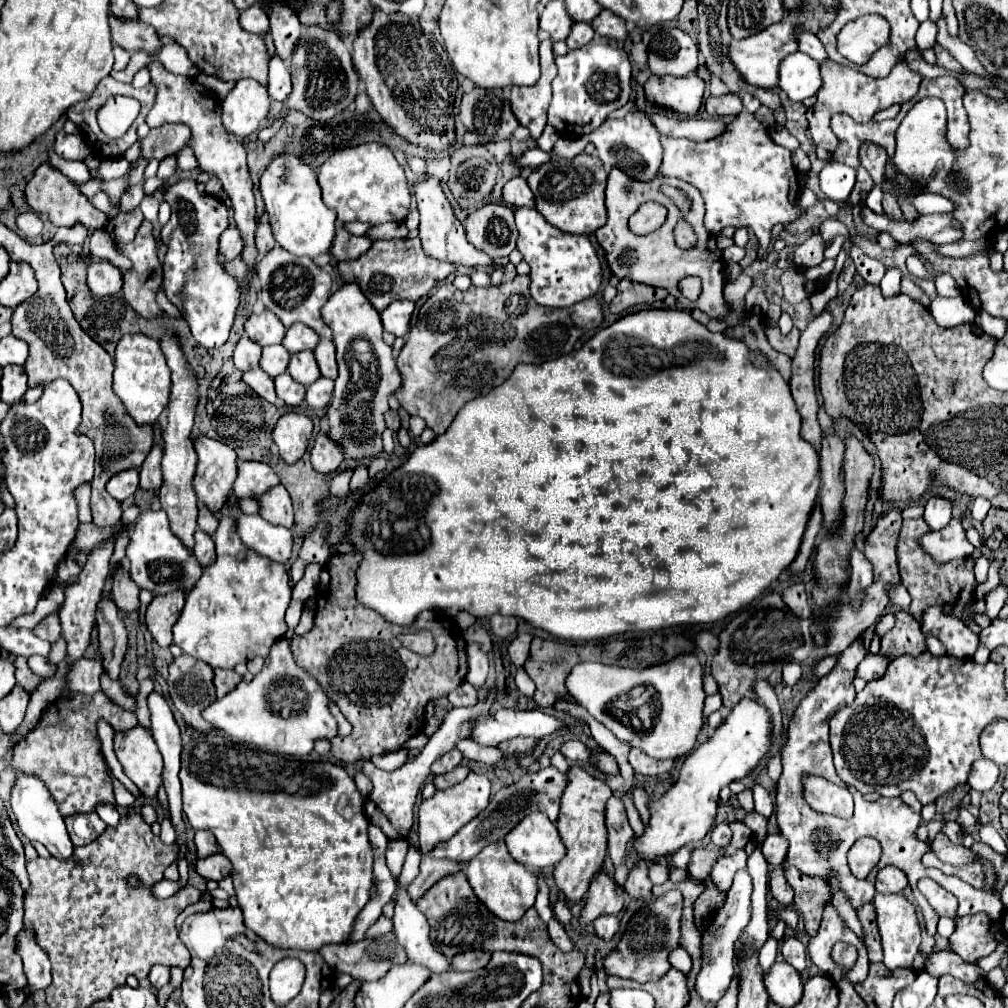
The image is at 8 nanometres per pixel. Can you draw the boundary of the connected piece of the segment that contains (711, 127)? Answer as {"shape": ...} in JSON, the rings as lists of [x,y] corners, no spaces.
{"shape":[[[653,114],[651,116],[655,128],[665,134],[665,136],[673,136],[673,138],[691,138],[695,142],[705,142],[709,138],[719,138],[721,134],[725,134],[727,124],[719,122],[719,120],[695,120],[695,118],[687,118],[687,120],[673,120],[661,114]]]}

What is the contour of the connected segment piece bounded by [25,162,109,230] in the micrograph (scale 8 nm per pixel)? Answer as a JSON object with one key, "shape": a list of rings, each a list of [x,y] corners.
{"shape":[[[47,162],[41,164],[35,170],[35,176],[27,182],[25,188],[25,198],[27,204],[37,212],[37,214],[45,214],[51,224],[55,226],[65,226],[65,228],[73,228],[75,224],[83,224],[87,230],[97,230],[97,228],[107,228],[107,216],[103,212],[99,212],[87,196],[83,196],[79,192],[79,188],[67,178],[63,176],[59,170],[51,168]]]}

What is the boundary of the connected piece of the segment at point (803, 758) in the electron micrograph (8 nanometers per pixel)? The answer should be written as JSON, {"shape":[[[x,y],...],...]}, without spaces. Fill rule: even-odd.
{"shape":[[[861,640],[853,642],[839,656],[837,668],[831,674],[823,676],[819,680],[819,684],[801,700],[799,708],[795,710],[795,714],[789,722],[789,738],[781,750],[783,774],[777,782],[777,826],[779,826],[781,834],[789,840],[787,862],[809,876],[829,878],[829,870],[835,870],[853,908],[859,908],[861,904],[867,904],[873,900],[875,876],[877,876],[879,868],[885,868],[885,866],[901,868],[909,878],[915,900],[923,912],[925,928],[927,928],[929,936],[935,936],[939,916],[929,906],[927,898],[917,890],[917,882],[923,876],[933,878],[943,888],[947,888],[951,894],[957,896],[957,900],[959,900],[957,916],[987,912],[991,916],[991,920],[997,920],[1003,914],[1003,904],[1001,904],[1001,898],[997,892],[989,894],[985,890],[977,890],[955,876],[947,876],[937,868],[925,868],[921,864],[921,856],[929,850],[929,844],[915,840],[915,830],[921,824],[921,816],[917,812],[913,812],[901,798],[877,798],[875,802],[867,802],[859,790],[853,790],[853,787],[848,786],[849,792],[855,798],[855,814],[847,820],[831,816],[831,814],[821,814],[821,812],[813,810],[803,798],[803,776],[823,776],[831,782],[837,782],[838,776],[833,768],[833,756],[831,756],[831,746],[829,746],[829,720],[837,710],[841,710],[845,704],[851,704],[855,700],[855,686],[853,686],[855,670],[859,666],[859,662],[865,658],[865,654],[867,652],[865,652]],[[863,836],[877,838],[883,844],[883,854],[881,854],[879,864],[871,870],[871,874],[865,880],[857,880],[847,866],[847,852]]]}

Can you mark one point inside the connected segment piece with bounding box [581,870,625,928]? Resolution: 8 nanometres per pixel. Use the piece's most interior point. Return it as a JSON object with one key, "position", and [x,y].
{"position":[605,896]}

